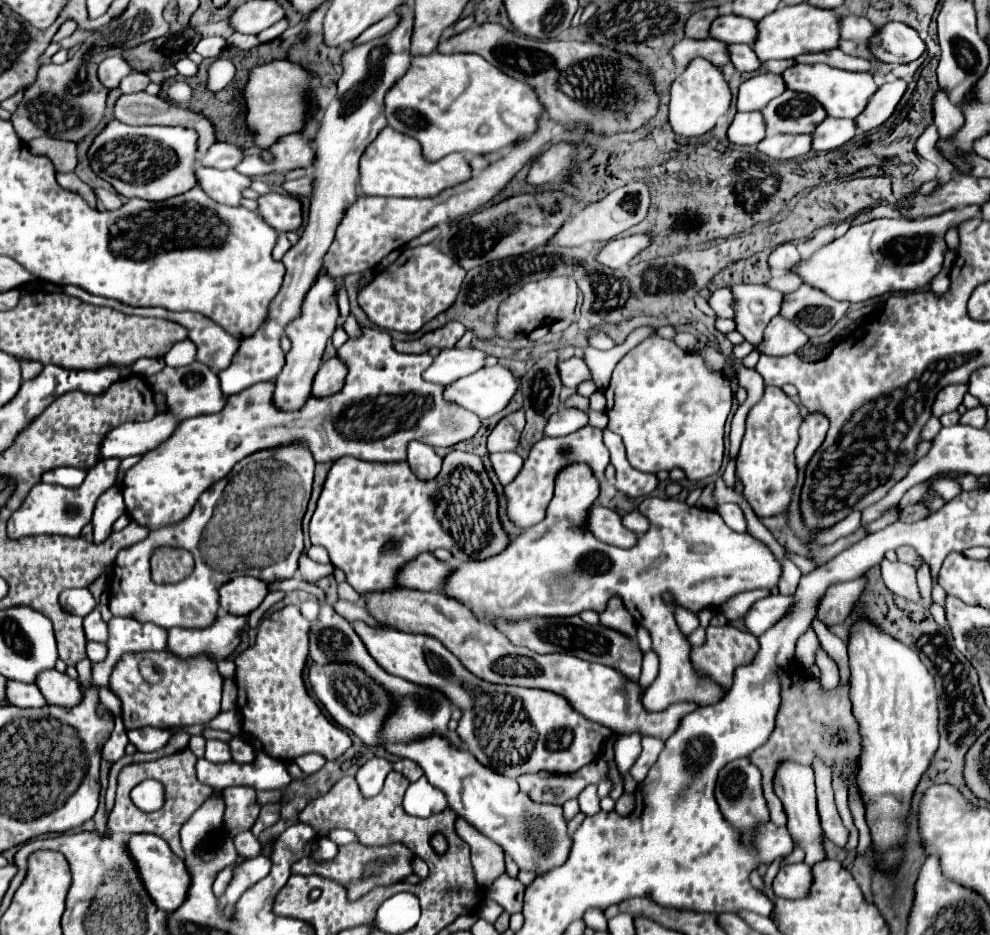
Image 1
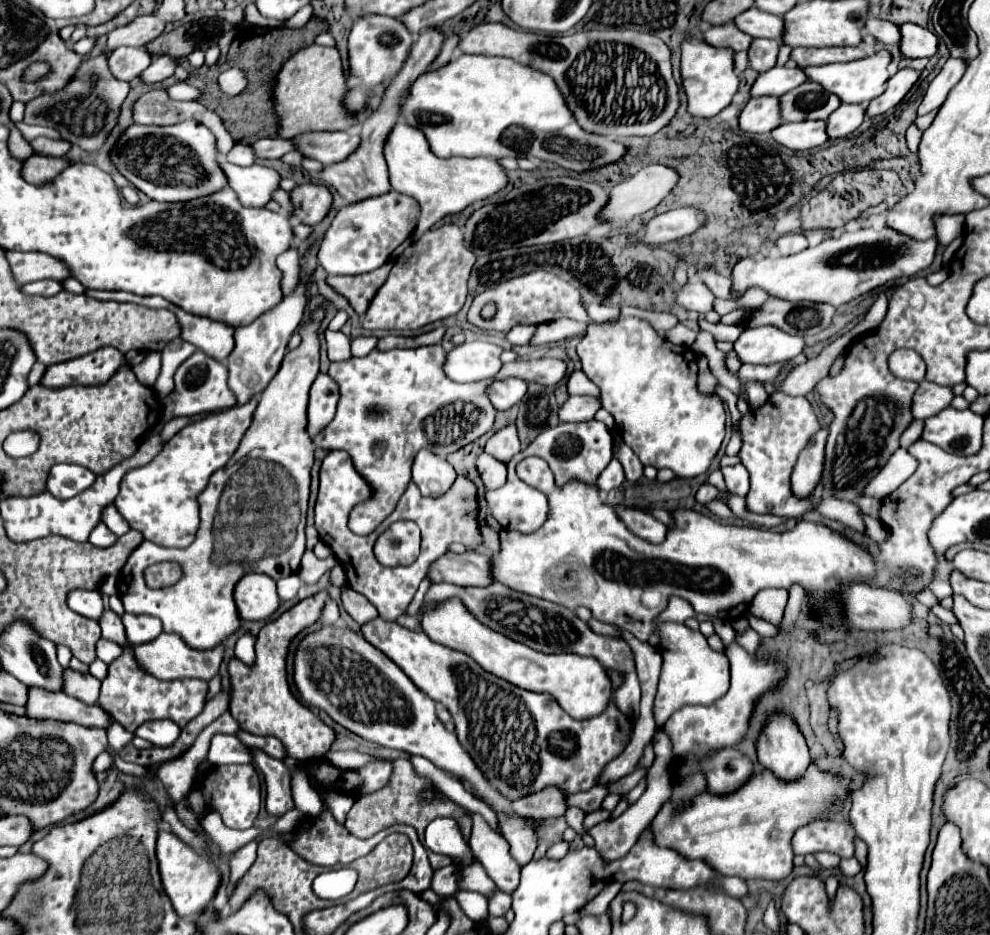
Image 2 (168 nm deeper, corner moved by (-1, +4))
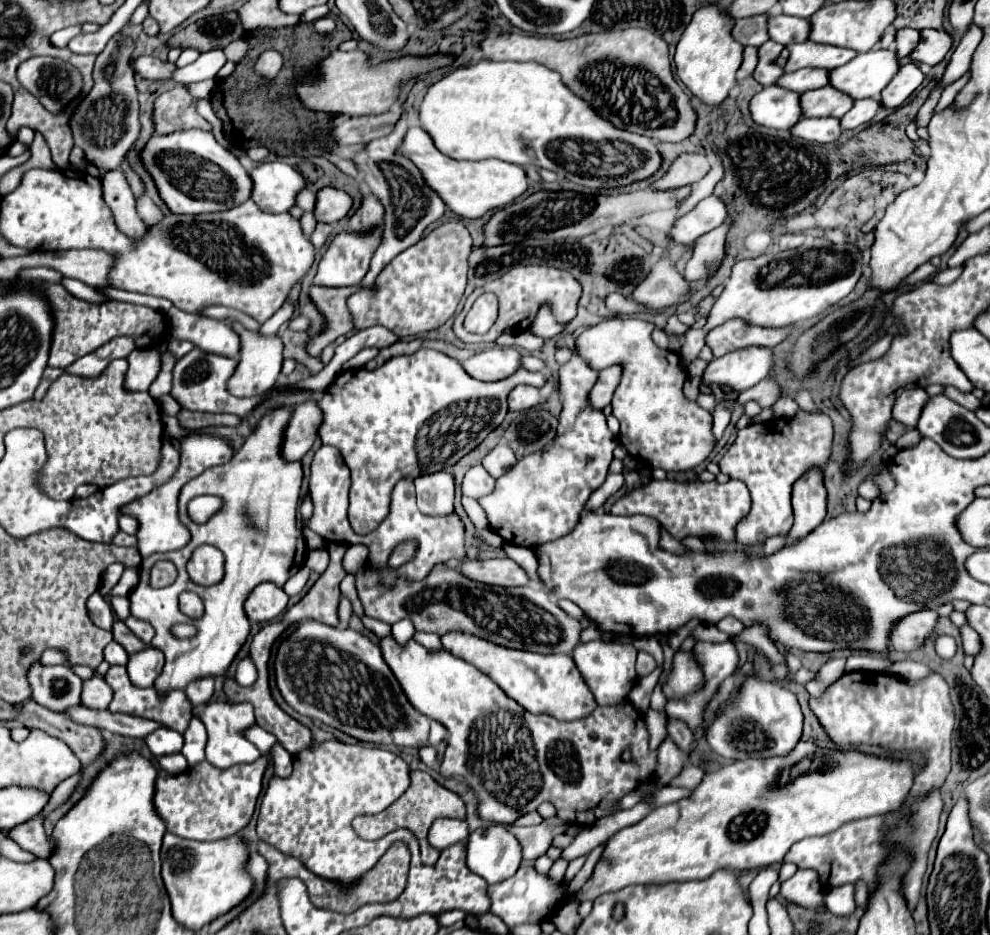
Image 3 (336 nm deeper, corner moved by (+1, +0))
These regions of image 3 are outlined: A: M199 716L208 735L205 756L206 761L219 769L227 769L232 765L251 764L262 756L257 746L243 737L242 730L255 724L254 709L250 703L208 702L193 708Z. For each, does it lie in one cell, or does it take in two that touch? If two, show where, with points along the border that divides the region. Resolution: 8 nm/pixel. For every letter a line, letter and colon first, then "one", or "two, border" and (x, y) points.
A: one

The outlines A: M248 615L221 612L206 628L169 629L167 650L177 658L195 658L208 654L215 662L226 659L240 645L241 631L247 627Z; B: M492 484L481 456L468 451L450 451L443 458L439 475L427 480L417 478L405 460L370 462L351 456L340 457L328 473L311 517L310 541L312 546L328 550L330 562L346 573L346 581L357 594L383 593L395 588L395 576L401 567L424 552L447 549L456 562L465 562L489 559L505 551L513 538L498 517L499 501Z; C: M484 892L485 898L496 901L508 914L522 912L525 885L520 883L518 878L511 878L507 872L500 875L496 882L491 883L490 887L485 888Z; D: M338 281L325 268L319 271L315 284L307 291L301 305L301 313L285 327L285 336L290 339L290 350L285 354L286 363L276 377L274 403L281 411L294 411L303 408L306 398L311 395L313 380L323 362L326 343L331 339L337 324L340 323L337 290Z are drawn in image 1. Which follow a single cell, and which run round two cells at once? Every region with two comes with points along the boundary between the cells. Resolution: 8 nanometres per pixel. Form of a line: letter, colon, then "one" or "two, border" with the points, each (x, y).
A: one
B: one
C: one
D: one

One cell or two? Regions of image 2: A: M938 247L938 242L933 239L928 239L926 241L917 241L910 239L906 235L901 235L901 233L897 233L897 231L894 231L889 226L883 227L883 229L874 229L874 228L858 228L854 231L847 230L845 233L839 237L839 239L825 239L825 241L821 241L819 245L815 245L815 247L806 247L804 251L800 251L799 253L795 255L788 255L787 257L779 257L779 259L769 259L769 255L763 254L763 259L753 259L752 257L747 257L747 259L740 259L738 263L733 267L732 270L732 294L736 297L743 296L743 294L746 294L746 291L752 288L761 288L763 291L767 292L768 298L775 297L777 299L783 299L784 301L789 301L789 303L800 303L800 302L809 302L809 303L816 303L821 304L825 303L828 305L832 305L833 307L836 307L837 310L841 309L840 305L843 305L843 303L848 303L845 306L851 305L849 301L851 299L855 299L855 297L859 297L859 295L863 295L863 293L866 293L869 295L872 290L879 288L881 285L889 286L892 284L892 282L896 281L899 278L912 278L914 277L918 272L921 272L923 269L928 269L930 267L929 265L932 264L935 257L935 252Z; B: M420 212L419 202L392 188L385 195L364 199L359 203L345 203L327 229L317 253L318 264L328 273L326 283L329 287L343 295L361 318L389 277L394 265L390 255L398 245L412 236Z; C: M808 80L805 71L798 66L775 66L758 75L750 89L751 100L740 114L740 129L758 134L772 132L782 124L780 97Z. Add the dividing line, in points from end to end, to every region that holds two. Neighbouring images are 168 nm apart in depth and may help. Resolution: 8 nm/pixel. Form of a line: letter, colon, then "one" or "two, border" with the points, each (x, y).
A: one
B: two, border (390, 259), (375, 270), (361, 274), (328, 276)
C: two, border (751, 98), (764, 94), (775, 95), (779, 98)

